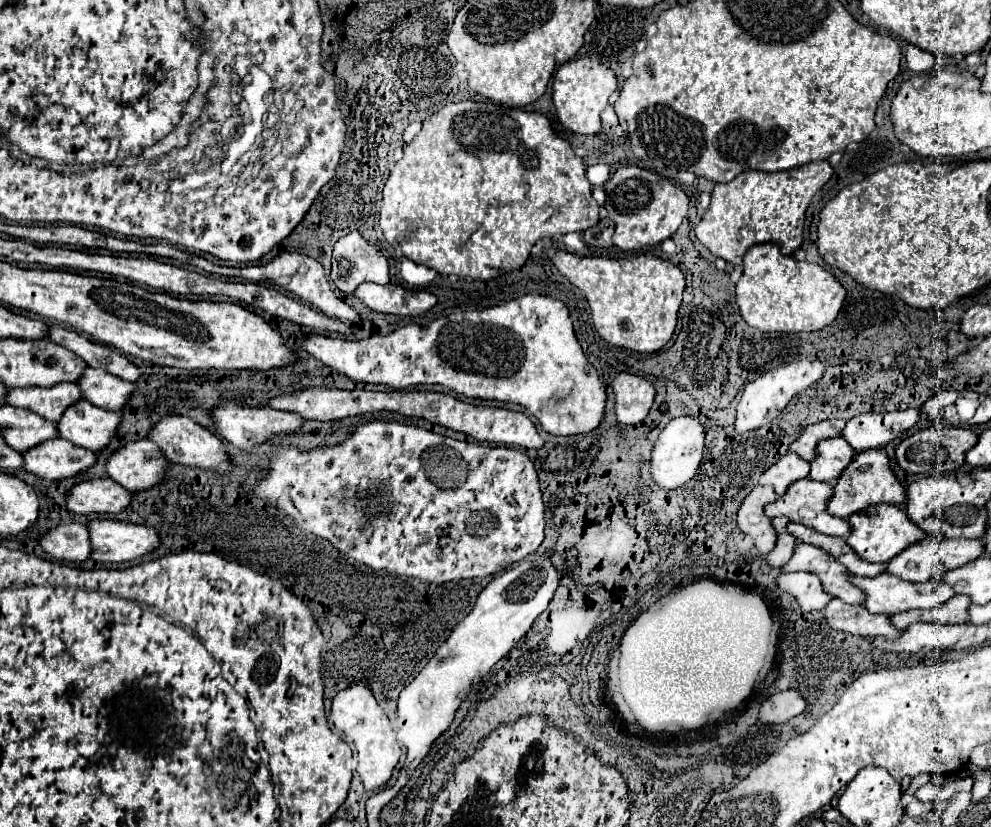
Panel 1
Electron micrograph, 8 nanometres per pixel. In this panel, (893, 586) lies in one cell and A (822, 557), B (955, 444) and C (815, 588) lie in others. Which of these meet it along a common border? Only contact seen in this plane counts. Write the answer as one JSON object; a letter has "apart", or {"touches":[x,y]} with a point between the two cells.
{"A":{"touches":[856,587]},"B":"apart","C":"apart"}

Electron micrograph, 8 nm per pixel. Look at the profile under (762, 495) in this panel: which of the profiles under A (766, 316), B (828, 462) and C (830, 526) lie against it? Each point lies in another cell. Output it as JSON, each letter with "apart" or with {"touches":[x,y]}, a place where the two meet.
{"A":"apart","B":"apart","C":{"touches":[768,504]}}

